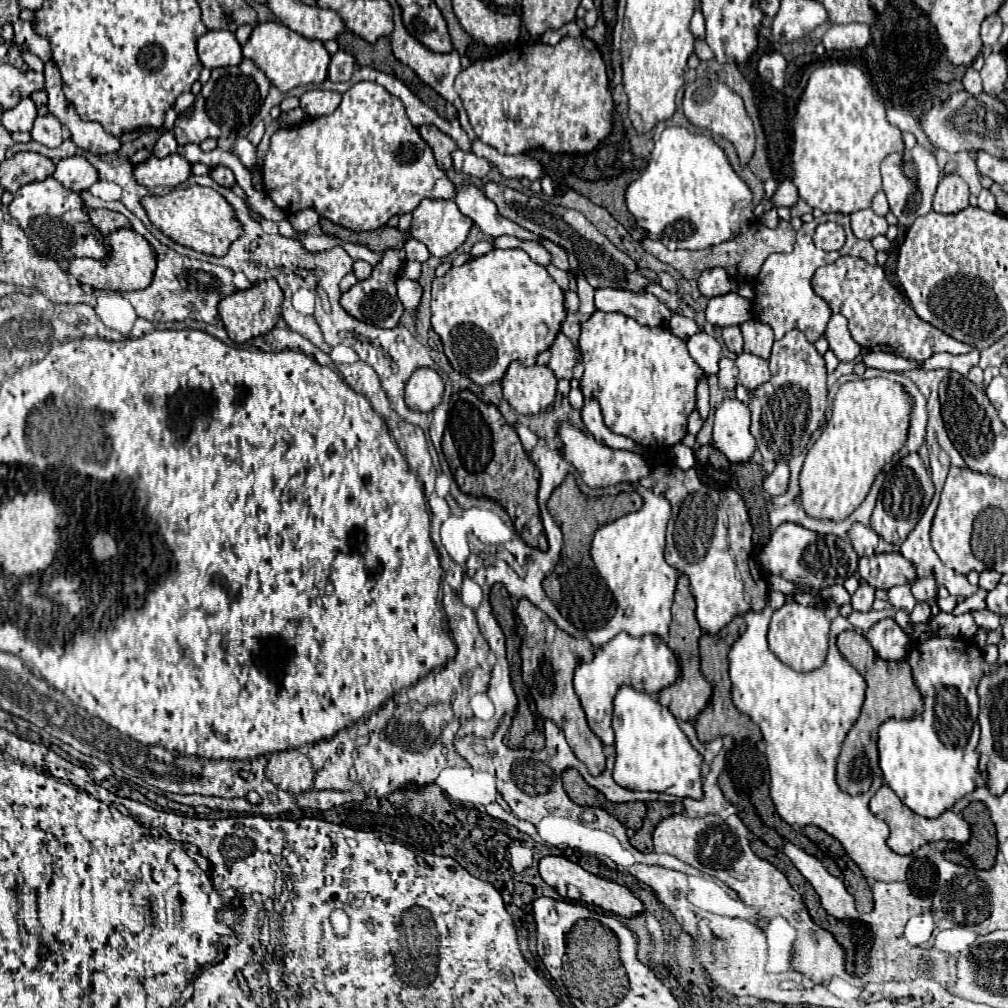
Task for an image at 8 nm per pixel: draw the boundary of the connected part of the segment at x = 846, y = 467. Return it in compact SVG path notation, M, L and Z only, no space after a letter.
M869 378L847 382L833 400L833 414L825 432L807 452L801 470L801 504L811 518L843 520L867 496L875 476L897 454L911 422L913 398L899 382Z

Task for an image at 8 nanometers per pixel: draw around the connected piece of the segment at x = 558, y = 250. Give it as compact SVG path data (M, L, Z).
M541 240L541 244L551 252L551 256L553 256L553 264L555 264L557 268L561 268L561 270L569 270L569 260L567 260L567 254L565 254L565 250L563 250L561 246L557 246L557 244L549 242L549 240Z

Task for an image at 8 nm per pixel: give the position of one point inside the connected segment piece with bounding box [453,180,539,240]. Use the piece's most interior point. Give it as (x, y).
(472, 202)

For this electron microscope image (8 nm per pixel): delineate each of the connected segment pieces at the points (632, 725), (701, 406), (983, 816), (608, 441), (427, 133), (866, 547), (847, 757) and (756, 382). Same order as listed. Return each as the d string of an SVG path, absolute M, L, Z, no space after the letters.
M621 686L615 696L613 730L617 748L613 778L623 788L665 792L677 784L683 770L691 766L701 770L703 756L691 746L669 708L661 706L655 698L635 690L633 686Z
M701 378L699 386L697 386L697 410L705 422L707 414L709 414L709 386L707 386L705 378Z
M973 802L963 810L963 818L971 824L971 840L963 846L949 842L943 854L949 862L967 868L975 866L989 870L991 866L995 866L995 856L997 856L995 824L991 822L989 810L987 806L983 806L983 802Z
M585 400L585 406L581 410L581 416L583 416L583 424L585 428L595 436L597 442L609 446L609 448L621 448L621 450L629 450L629 452L637 452L637 454L647 454L647 450L633 442L631 438L627 436L619 436L619 434L613 434L605 422L603 422L603 414L601 414L601 406L599 402L595 400Z
M421 126L419 132L421 132L421 138L431 146L431 150L435 154L435 160L437 160L437 166L441 170L449 172L453 168L451 152L457 148L455 140L447 134L443 134L437 126Z
M855 522L855 526L851 526L847 536L849 536L849 540L851 540L851 544L859 556L873 556L875 554L879 536L875 534L873 528L867 528L867 526Z
M855 630L843 632L837 638L837 646L841 654L859 670L859 674L867 680L867 696L861 710L859 720L849 730L839 760L837 760L837 784L847 794L863 794L869 790L875 776L881 774L879 760L877 760L877 732L879 726L889 718L913 718L923 712L923 696L919 694L919 688L915 686L911 666L907 660L887 662L875 654L867 638Z
M749 352L739 354L737 360L735 360L735 366L739 368L739 380L741 380L741 384L749 392L755 390L755 388L759 388L761 384L765 384L771 378L767 360L759 358L759 356L753 356Z

